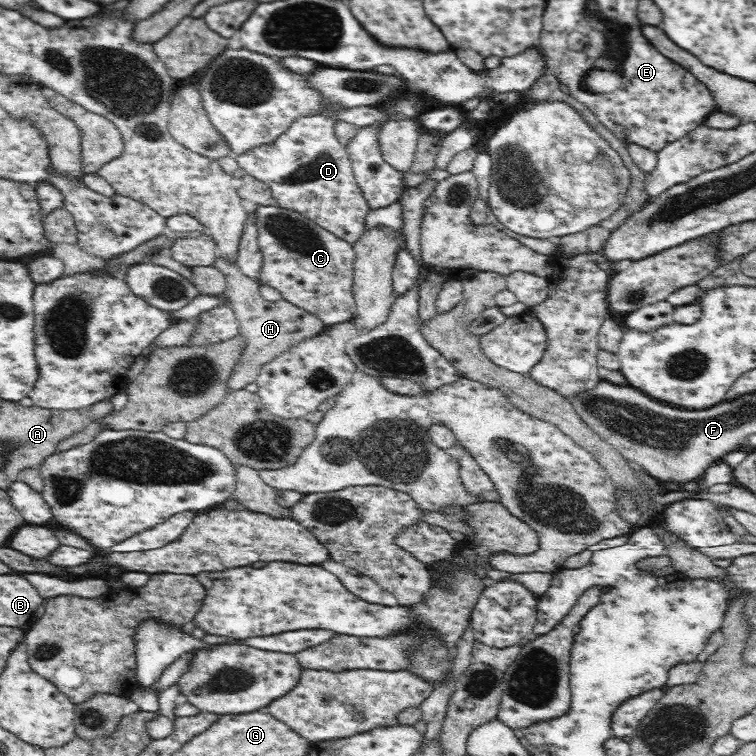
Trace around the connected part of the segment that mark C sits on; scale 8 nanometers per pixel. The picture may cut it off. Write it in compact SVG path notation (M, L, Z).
M257 205L254 208L253 217L255 218L258 244L262 253L260 286L276 289L282 298L316 315L326 326L349 324L356 312L356 301L352 290L355 252L350 243L338 238L331 231L318 226L299 212L277 205Z

